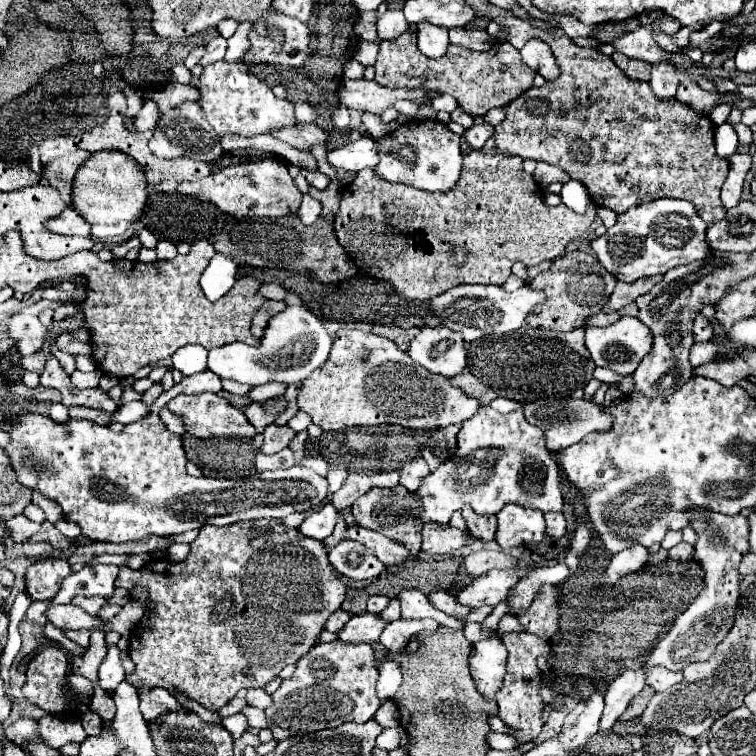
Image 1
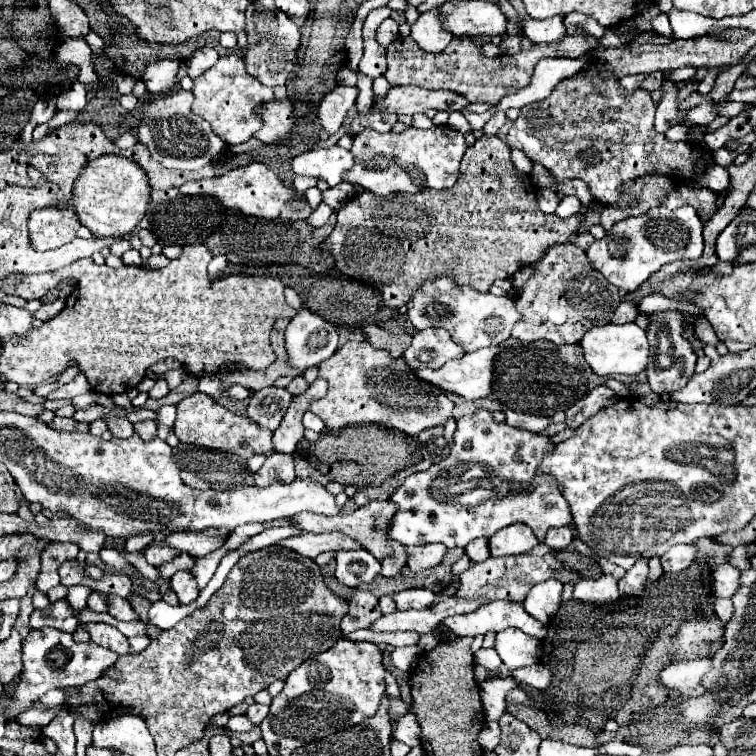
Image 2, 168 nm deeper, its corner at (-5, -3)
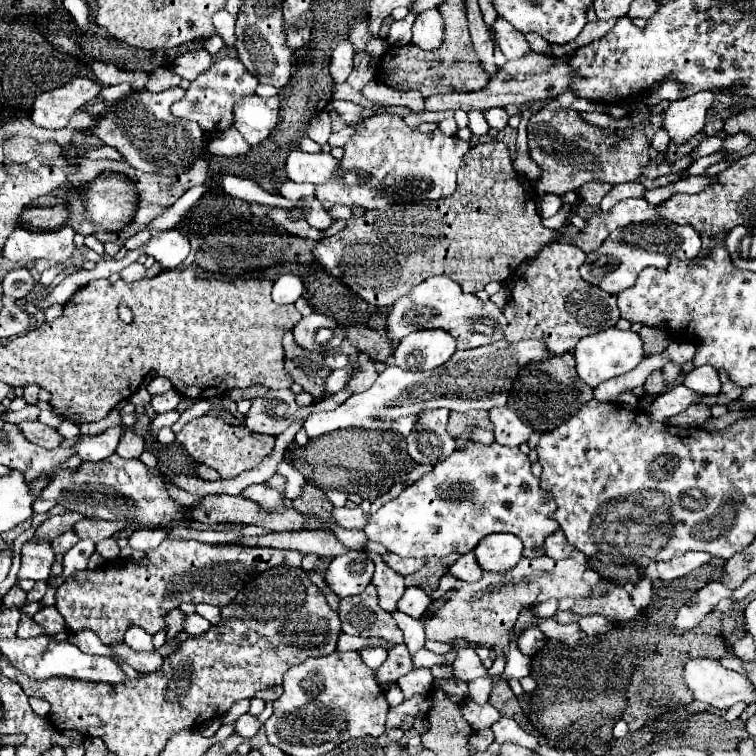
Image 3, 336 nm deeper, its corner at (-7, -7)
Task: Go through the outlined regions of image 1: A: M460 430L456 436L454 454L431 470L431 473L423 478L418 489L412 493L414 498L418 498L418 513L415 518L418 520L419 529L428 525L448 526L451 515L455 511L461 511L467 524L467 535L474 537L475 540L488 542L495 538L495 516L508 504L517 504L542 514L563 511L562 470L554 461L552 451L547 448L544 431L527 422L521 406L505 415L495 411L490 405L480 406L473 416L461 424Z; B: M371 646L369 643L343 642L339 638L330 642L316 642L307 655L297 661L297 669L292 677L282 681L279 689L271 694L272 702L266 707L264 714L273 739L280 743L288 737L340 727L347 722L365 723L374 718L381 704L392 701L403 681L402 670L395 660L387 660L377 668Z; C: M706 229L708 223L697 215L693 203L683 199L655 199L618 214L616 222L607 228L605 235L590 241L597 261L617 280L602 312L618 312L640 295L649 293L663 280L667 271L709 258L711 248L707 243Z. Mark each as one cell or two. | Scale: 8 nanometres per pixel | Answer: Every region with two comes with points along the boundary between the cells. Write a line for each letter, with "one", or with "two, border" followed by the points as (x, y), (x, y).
A: two, border (461, 511), (467, 505), (477, 514), (494, 517)
B: two, border (378, 668), (375, 693), (382, 703)
C: two, border (663, 274), (644, 276), (632, 282), (617, 280)

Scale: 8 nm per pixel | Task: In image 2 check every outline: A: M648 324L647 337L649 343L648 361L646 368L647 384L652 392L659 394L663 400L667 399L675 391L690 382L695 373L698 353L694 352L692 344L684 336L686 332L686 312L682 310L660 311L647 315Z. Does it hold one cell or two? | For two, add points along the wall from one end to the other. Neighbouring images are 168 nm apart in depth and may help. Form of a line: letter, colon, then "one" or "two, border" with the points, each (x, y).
A: one

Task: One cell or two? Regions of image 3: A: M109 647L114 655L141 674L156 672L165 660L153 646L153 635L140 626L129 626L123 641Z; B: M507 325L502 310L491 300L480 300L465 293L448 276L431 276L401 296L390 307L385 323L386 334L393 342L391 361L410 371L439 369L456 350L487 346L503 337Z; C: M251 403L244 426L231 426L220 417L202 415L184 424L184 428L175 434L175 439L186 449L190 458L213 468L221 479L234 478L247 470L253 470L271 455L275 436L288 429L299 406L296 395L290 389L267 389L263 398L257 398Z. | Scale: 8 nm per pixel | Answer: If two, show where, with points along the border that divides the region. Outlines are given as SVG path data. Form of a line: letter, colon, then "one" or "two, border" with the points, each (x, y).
A: two, border (123, 640), (130, 648), (136, 651), (154, 649)
B: two, border (394, 346), (412, 331), (439, 327), (443, 328), (453, 338), (457, 349)
C: two, border (244, 425), (251, 431), (265, 433), (274, 437)

